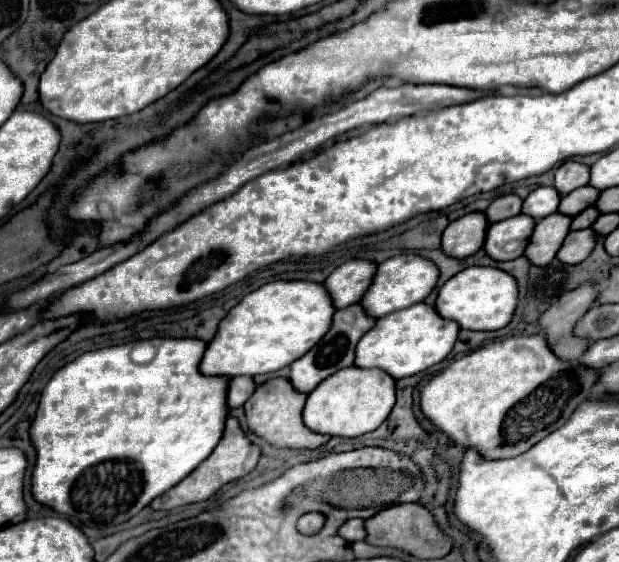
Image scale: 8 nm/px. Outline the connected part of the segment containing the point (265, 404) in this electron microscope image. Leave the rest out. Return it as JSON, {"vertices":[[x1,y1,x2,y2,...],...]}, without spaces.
{"vertices":[[273,377,259,385,251,399,245,403,245,413,247,413,247,423,249,429,267,439,269,443,277,447,319,447,329,441,329,435,321,435,311,431,303,423,303,407,307,401,307,393,301,393,293,387,293,383,287,377]]}

